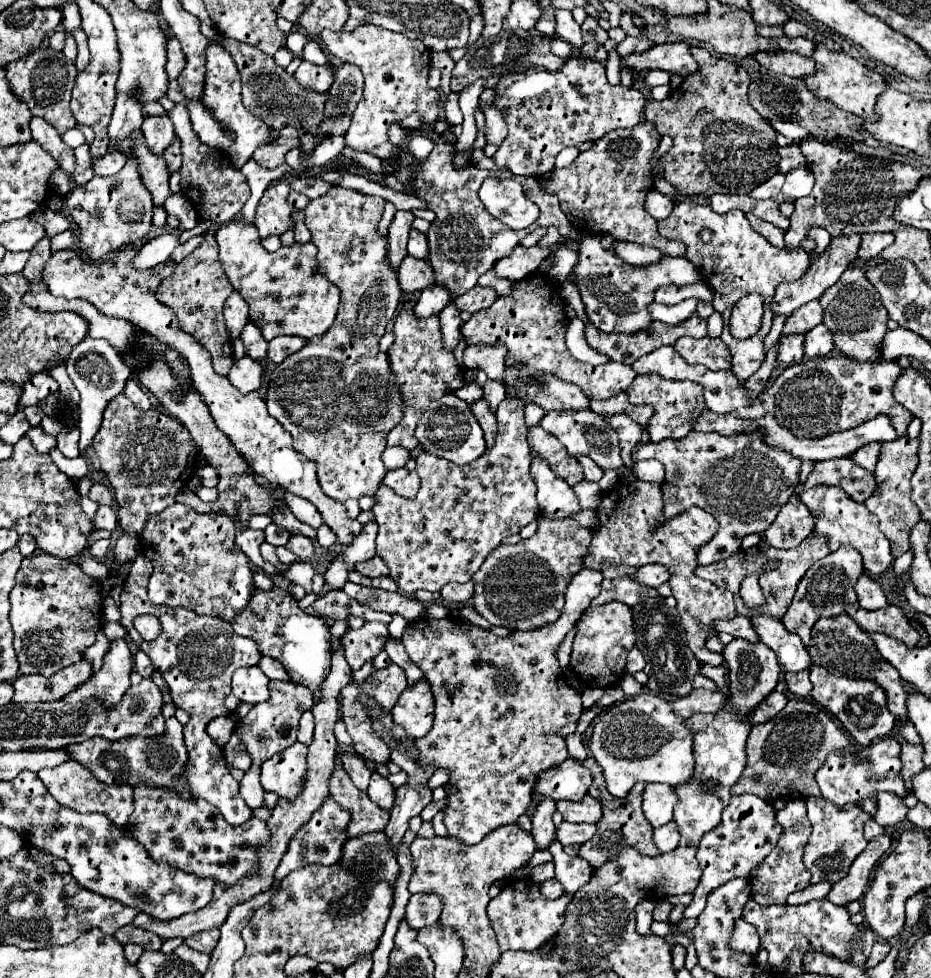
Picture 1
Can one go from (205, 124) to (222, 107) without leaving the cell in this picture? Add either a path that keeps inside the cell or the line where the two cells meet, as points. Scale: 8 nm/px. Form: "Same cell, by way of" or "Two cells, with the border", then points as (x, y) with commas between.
Two cells, with the border (202, 102), (211, 111), (212, 116), (223, 125)

